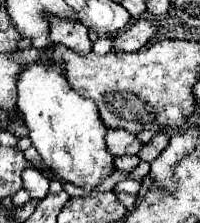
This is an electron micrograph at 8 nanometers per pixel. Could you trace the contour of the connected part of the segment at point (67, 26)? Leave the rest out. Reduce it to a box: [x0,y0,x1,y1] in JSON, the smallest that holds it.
[51,18,91,54]

